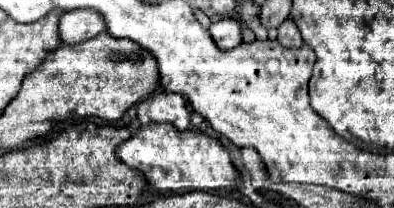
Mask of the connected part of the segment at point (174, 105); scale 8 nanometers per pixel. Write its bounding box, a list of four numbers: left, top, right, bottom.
[138,92,190,132]

